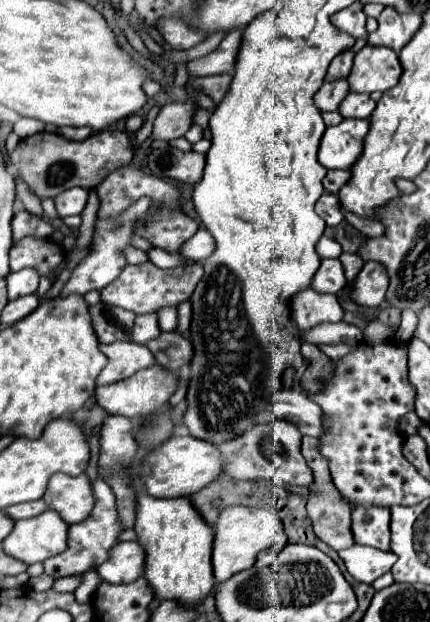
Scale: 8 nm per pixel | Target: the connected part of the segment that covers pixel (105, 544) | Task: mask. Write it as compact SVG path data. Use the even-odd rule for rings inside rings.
M96 479L92 483L92 489L94 489L94 499L96 501L94 501L94 509L92 509L90 517L80 521L80 523L70 525L68 527L68 547L66 547L66 551L62 551L62 553L44 561L46 575L50 575L54 579L68 577L68 575L80 575L80 573L84 573L88 569L94 569L100 563L104 563L108 559L108 549L116 543L116 537L122 531L120 521L116 519L116 499L112 499L110 487L102 479Z

